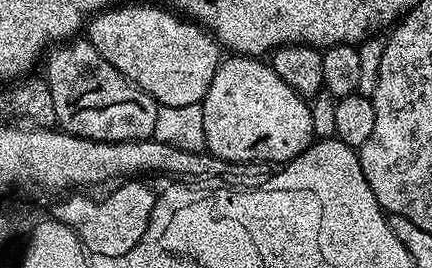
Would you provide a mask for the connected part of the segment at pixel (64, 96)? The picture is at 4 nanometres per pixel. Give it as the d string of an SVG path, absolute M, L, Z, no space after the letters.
M66 41L54 46L48 52L44 64L43 75L51 89L51 101L55 101L56 126L72 135L100 143L130 143L133 139L152 139L158 103L127 77L123 77L123 73L119 73L119 69L115 69L115 65L111 65L111 61L102 57L88 41L77 42Z

